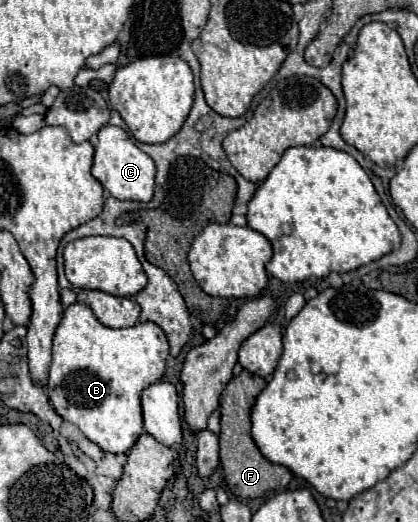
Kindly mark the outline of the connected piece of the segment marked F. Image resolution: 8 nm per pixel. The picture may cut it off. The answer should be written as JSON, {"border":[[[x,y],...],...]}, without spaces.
{"border":[[[242,371],[238,377],[234,377],[226,389],[222,391],[220,397],[220,407],[222,407],[222,419],[220,419],[220,463],[222,463],[222,471],[224,471],[224,481],[226,487],[232,495],[236,495],[238,499],[256,499],[262,497],[270,491],[276,491],[278,487],[286,487],[292,479],[292,473],[282,467],[282,465],[274,465],[270,463],[256,447],[252,433],[250,433],[250,413],[252,413],[252,405],[258,397],[258,393],[266,387],[266,379],[258,377],[254,379],[252,373]]]}

